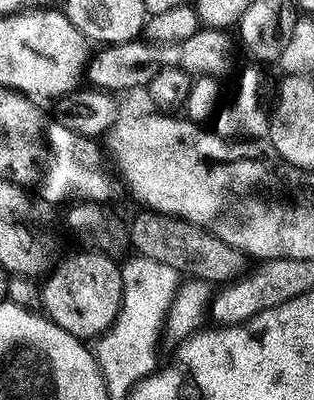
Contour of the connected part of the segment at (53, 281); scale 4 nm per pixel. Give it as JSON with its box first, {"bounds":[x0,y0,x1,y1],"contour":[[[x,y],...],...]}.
{"bounds":[40,251,123,341],"contour":[[[80,251],[77,255],[66,256],[52,269],[40,288],[43,314],[81,341],[92,341],[103,335],[113,325],[123,305],[121,264],[100,251]]]}

